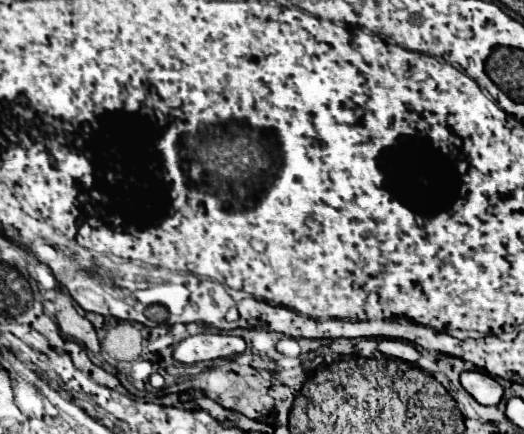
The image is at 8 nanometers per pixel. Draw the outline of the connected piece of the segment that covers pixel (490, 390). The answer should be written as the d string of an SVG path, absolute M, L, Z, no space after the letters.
M462 372L460 384L476 402L484 406L496 406L502 398L502 386L484 372Z

